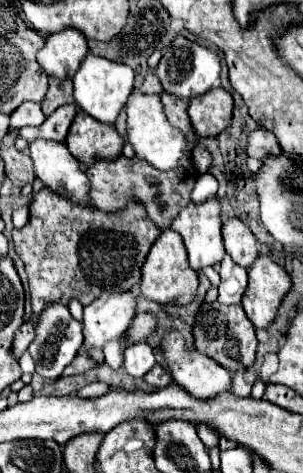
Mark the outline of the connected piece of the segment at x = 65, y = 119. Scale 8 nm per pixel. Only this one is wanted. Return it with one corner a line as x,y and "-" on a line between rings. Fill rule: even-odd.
63,105
53,115
49,115
39,127
23,127
19,135
27,141
31,139
49,139
49,141
65,141
69,125
77,113
77,105

